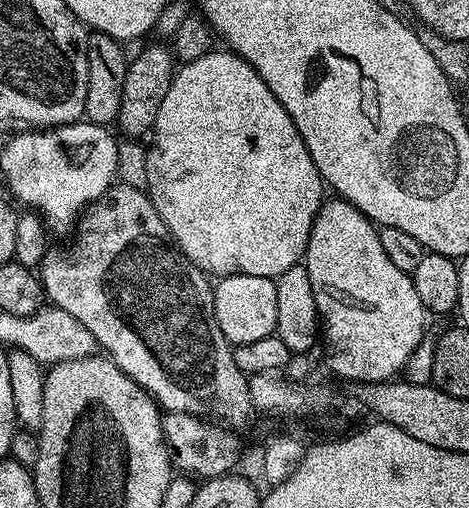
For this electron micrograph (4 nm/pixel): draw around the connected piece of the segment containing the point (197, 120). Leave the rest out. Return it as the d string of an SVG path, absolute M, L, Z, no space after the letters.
M211 49L204 57L196 57L196 61L183 63L175 70L172 85L168 85L168 93L164 93L164 101L160 101L160 113L156 113L152 138L149 140L151 143L148 143L145 190L150 196L156 213L160 213L164 225L170 230L170 235L178 244L178 248L182 250L182 254L193 266L206 272L207 276L251 275L274 279L303 262L312 225L324 202L324 194L322 195L324 184L304 145L304 137L300 137L288 109L284 109L284 105L276 101L276 93L272 93L272 89L264 85L260 73L256 73L256 69L248 65L248 61L244 61L229 49L218 50Z

